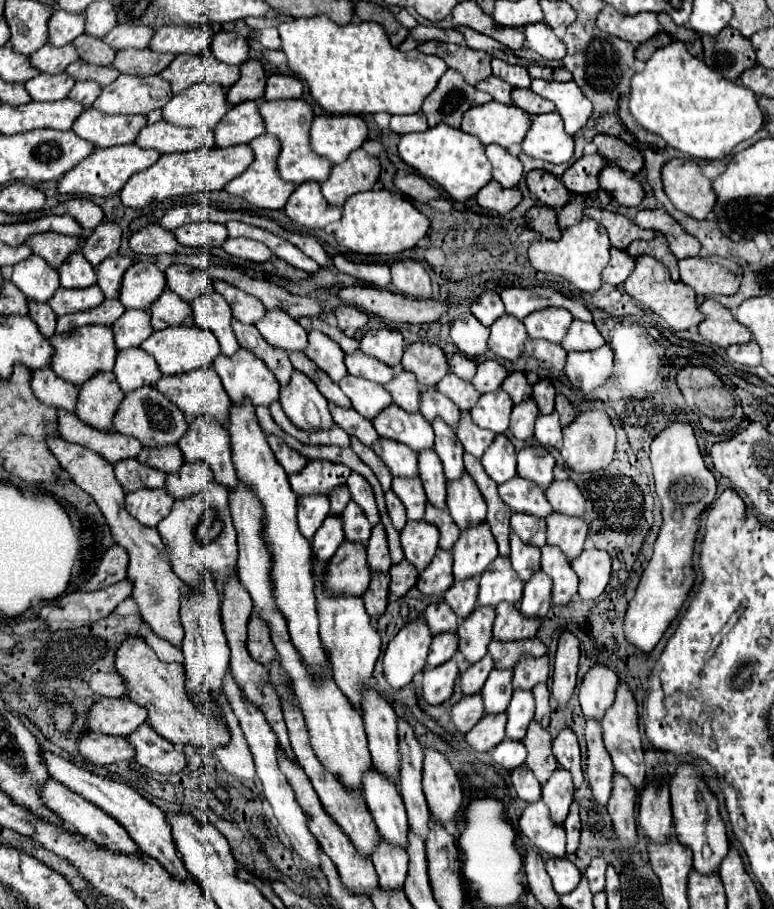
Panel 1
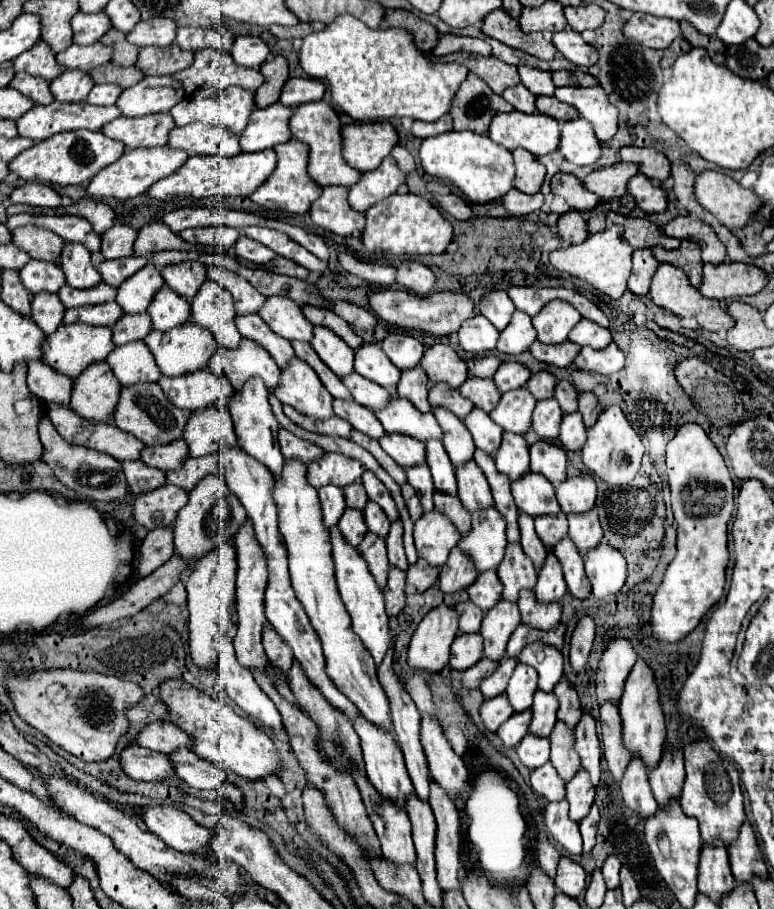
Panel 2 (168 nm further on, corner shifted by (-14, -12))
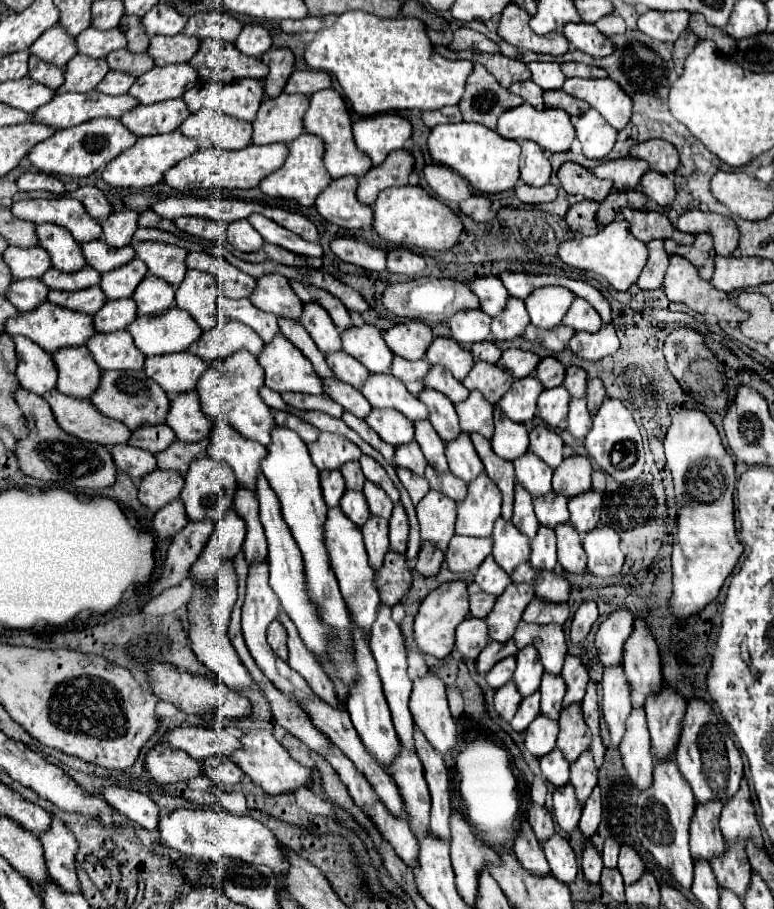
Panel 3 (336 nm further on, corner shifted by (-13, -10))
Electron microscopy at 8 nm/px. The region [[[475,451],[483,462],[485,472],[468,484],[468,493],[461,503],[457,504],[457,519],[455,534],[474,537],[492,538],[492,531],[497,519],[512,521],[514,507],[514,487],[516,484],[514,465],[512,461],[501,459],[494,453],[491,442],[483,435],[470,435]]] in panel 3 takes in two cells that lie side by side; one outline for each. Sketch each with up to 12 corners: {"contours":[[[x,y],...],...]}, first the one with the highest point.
{"contours":[[[470,435],[485,472],[501,490],[502,514],[512,521],[514,487],[512,461],[494,453],[483,435]],[[486,472],[457,504],[455,534],[492,538],[501,490]]]}

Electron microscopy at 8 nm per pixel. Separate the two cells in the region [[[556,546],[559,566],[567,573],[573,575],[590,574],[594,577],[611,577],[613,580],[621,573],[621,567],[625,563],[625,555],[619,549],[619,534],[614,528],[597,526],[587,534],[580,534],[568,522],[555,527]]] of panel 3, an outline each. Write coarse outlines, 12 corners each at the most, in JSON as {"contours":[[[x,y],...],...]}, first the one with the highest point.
{"contours":[[[568,522],[555,527],[559,566],[588,572],[582,534]],[[614,528],[582,536],[591,578],[619,576],[625,555]]]}

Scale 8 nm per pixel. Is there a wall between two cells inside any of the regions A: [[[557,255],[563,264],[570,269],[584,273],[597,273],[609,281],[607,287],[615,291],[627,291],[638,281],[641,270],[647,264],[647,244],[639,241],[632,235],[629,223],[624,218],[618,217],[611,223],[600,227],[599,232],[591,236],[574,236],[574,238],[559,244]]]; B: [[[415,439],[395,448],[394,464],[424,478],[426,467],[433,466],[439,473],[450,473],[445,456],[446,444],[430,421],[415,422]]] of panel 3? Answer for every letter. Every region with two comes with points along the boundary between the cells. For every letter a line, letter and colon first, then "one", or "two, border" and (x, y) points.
A: one
B: two, border (415, 440), (422, 453), (428, 465)

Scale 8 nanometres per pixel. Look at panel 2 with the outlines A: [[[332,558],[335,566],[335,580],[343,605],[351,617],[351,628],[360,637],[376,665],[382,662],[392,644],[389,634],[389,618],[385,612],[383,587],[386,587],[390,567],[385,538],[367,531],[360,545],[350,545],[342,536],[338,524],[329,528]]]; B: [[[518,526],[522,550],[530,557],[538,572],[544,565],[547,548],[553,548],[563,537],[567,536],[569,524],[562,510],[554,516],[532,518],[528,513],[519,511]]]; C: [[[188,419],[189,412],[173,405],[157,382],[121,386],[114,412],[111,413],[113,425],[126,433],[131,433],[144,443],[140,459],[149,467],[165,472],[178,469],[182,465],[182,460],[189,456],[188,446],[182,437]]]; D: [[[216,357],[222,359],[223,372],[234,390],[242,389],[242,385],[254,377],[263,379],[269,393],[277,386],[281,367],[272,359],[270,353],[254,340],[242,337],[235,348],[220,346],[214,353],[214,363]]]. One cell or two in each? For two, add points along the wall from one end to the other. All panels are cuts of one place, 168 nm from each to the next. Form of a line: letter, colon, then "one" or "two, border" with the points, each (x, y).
A: two, border (358, 546), (357, 548), (363, 556), (374, 581), (382, 588)
B: two, border (534, 518), (535, 532), (546, 548)
C: two, border (183, 438), (176, 438), (165, 444), (156, 443), (144, 446)
D: one

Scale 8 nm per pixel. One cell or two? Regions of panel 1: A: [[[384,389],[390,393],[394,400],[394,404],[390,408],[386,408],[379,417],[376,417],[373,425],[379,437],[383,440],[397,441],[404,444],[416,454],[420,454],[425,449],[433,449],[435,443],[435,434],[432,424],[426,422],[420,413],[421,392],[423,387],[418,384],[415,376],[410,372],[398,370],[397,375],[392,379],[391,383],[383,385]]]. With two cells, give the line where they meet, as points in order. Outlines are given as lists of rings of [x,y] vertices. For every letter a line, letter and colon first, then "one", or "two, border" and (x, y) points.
A: two, border (394, 404), (408, 412), (419, 412)

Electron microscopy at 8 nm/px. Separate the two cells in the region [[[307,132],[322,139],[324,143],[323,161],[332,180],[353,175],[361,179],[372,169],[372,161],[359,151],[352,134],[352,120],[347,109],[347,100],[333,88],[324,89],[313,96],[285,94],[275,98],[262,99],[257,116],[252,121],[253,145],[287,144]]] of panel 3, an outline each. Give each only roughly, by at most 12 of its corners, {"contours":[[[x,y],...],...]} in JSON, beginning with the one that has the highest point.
{"contours":[[[333,88],[309,96],[304,132],[324,143],[332,180],[361,179],[372,161],[352,134],[347,100]],[[309,96],[264,97],[251,144],[301,136]]]}

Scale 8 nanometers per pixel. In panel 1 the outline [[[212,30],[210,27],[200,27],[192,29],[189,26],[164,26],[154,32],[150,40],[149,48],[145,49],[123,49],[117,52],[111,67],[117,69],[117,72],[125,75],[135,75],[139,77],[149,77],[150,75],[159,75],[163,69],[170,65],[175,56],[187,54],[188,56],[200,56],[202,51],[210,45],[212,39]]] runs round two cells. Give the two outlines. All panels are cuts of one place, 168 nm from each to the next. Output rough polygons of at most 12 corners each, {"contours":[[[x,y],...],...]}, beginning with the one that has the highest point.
{"contours":[[[164,26],[149,49],[172,56],[200,56],[210,45],[210,27]],[[149,48],[123,49],[111,67],[120,74],[159,75],[174,59]]]}

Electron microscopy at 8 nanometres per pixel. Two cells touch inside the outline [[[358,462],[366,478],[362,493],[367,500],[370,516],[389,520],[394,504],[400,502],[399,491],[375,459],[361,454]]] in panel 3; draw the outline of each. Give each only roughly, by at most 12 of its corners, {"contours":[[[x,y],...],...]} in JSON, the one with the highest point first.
{"contours":[[[372,457],[358,462],[366,480],[385,491],[393,504],[400,493],[387,472]],[[366,480],[362,493],[370,516],[390,519],[394,504]]]}

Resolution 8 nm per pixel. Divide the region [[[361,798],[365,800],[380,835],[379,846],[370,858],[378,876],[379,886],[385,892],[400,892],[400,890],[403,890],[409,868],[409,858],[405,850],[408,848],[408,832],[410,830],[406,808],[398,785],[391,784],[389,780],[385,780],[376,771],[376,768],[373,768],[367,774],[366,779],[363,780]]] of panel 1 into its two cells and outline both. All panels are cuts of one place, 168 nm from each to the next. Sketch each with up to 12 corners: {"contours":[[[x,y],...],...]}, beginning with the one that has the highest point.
{"contours":[[[373,768],[361,798],[380,840],[406,850],[410,830],[398,785]],[[380,841],[370,860],[382,891],[403,890],[404,849]]]}

